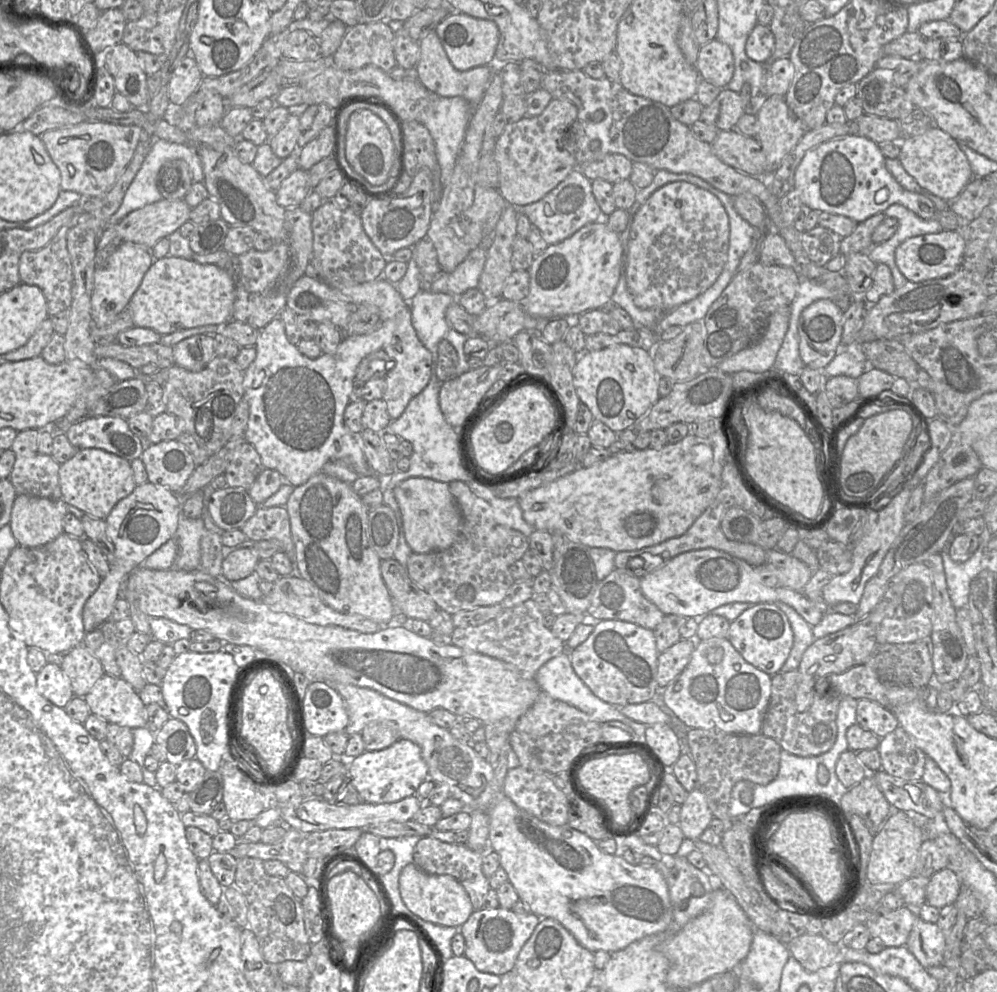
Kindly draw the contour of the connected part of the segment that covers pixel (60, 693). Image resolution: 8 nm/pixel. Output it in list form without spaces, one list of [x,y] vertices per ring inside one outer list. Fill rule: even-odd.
[[[46,663],[36,675],[38,692],[54,705],[65,708],[74,697],[71,683],[56,664]]]

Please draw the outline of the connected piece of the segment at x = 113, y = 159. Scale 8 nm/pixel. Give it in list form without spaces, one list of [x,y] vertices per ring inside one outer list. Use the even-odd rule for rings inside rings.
[[[84,121],[71,127],[46,131],[40,138],[60,171],[61,190],[97,197],[112,188],[130,163],[141,134],[142,128],[135,125]]]

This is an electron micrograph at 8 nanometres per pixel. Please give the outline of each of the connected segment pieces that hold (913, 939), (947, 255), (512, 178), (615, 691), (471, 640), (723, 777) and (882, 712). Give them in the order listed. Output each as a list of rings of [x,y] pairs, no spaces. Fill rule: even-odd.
[[[917,919],[905,945],[925,968],[941,966],[945,950],[945,934],[936,925]]]
[[[942,230],[905,240],[896,248],[895,262],[902,275],[911,282],[945,278],[961,267],[964,249],[965,241],[959,230]]]
[[[552,99],[545,110],[535,117],[524,117],[508,123],[497,137],[493,157],[498,165],[498,191],[512,206],[525,206],[542,199],[576,168],[575,158],[564,150],[563,137],[577,118],[577,108],[568,100]]]
[[[601,620],[589,637],[570,650],[572,667],[579,678],[603,701],[616,707],[651,701],[657,689],[659,652],[654,632],[622,620]]]
[[[534,599],[505,609],[499,616],[484,624],[456,627],[451,635],[450,643],[512,664],[526,679],[535,679],[541,666],[565,651],[565,642],[544,625],[544,615]]]
[[[690,728],[686,734],[686,751],[697,772],[697,788],[704,793],[714,818],[723,823],[723,833],[732,827],[729,814],[731,792],[734,785],[747,780],[759,785],[772,782],[779,772],[781,747],[763,734],[739,735],[720,730]]]
[[[869,699],[858,700],[856,720],[864,730],[872,732],[880,739],[899,726],[891,709]]]

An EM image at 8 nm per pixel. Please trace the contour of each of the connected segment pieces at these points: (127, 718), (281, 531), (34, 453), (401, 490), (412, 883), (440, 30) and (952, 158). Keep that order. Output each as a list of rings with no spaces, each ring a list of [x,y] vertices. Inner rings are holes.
[[[104,674],[84,697],[92,714],[131,729],[146,727],[146,706],[122,677]]]
[[[259,506],[255,514],[243,525],[241,531],[255,542],[277,541],[295,564],[295,545],[292,540],[290,518],[286,507],[265,508]]]
[[[44,429],[18,431],[11,446],[15,463],[9,480],[17,494],[60,499],[60,465],[51,455],[38,452],[38,433]]]
[[[411,477],[393,490],[401,510],[405,539],[413,553],[425,554],[451,547],[461,531],[461,511],[449,490],[449,483],[429,478]]]
[[[413,862],[400,872],[399,891],[404,904],[412,913],[437,925],[460,928],[474,912],[469,895],[459,881],[450,875],[428,874]]]
[[[451,12],[436,26],[435,31],[448,59],[459,71],[489,65],[499,42],[499,29],[495,22],[474,18],[461,12]]]
[[[933,127],[923,134],[903,137],[899,161],[916,182],[945,201],[956,199],[974,178],[970,163],[958,143],[948,133]]]

